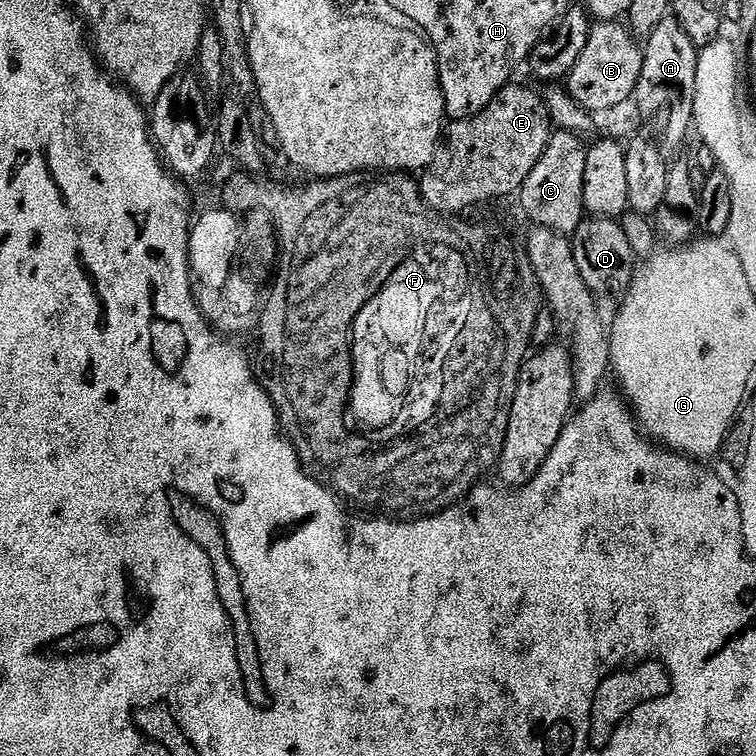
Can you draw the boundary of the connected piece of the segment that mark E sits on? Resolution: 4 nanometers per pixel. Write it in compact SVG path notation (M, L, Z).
M509 84L476 116L471 116L469 119L451 121L449 123L441 143L444 152L442 152L440 160L436 162L436 167L432 168L432 174L426 176L426 180L424 180L424 190L426 190L426 194L423 199L427 201L429 209L440 214L452 214L448 212L462 212L472 206L474 206L474 208L481 207L482 203L484 203L484 198L490 198L490 196L496 196L496 194L502 194L502 192L508 192L508 190L514 190L519 193L520 189L522 189L525 184L526 178L533 172L534 166L541 160L541 156L545 154L545 150L548 148L553 132L554 124L550 119L550 108L547 101L543 100L538 93L530 88Z

